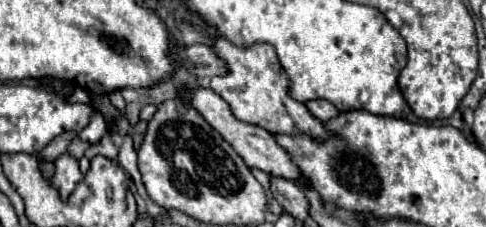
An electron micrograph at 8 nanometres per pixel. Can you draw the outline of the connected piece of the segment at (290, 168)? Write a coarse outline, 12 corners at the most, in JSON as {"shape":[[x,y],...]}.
{"shape":[[213,89],[181,95],[249,167],[311,181],[267,129],[239,121]]}

